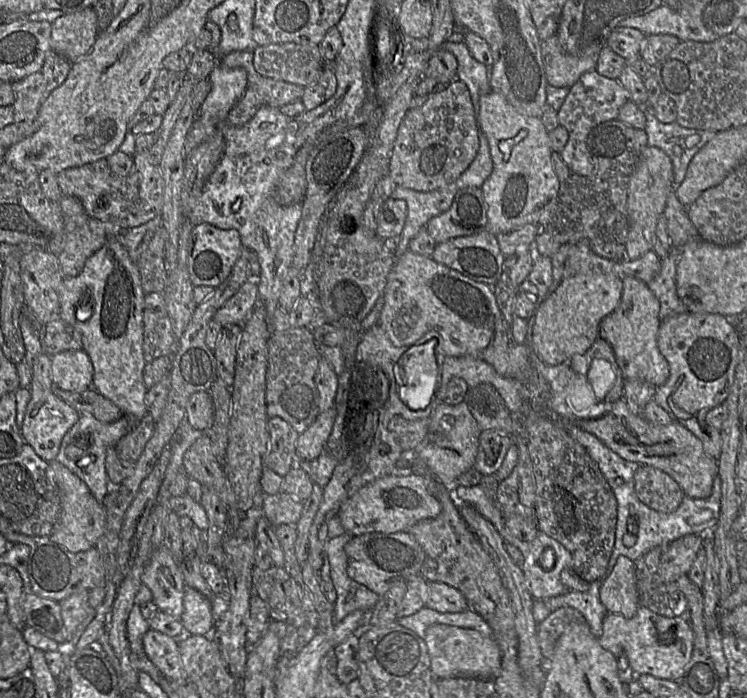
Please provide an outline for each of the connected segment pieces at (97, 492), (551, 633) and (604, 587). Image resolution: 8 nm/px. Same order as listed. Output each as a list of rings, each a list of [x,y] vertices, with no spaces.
[[[80,413],[80,415],[77,423],[64,437],[55,462],[63,464],[82,479],[96,500],[102,503],[112,489],[105,465],[107,451],[128,432],[132,421],[124,414],[118,420],[109,424],[102,423],[89,414]]]
[[[572,607],[557,609],[537,623],[537,640],[543,661],[550,660],[565,630],[576,623],[586,623],[586,620],[578,610]]]
[[[619,556],[611,572],[600,583],[600,600],[608,613],[630,619],[640,608],[634,562]]]

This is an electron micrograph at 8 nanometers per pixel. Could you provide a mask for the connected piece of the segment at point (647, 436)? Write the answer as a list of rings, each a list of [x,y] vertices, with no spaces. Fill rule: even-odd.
[[[622,398],[615,401],[601,417],[572,423],[595,435],[623,459],[667,473],[679,484],[686,496],[705,499],[711,495],[718,461],[710,458],[705,453],[702,442],[680,423],[672,421],[666,426],[654,425],[643,416],[631,413]]]

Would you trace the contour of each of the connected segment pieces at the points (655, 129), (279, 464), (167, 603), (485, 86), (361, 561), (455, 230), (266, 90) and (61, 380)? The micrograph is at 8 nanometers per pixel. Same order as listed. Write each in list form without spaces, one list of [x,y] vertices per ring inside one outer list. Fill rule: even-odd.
[[[646,109],[646,125],[644,131],[648,138],[647,146],[653,146],[663,150],[671,159],[674,185],[679,185],[684,180],[688,165],[693,156],[717,134],[713,130],[686,128],[676,121],[662,123],[648,109]],[[692,135],[699,135],[700,140],[694,146],[688,148],[685,145],[685,140],[688,136]]]
[[[279,417],[267,421],[269,444],[264,456],[264,468],[284,477],[291,469],[300,467],[296,453],[299,433]]]
[[[157,548],[141,576],[141,585],[152,593],[152,601],[159,611],[179,619],[184,609],[186,584],[183,573],[171,553]]]
[[[446,41],[439,49],[447,50],[456,57],[458,62],[456,79],[467,85],[477,111],[480,97],[492,91],[490,68],[478,62],[463,42]]]
[[[406,531],[393,534],[370,533],[352,537],[345,545],[347,574],[379,597],[385,595],[398,581],[420,575],[425,554],[419,543]]]
[[[467,187],[457,192],[451,207],[426,223],[429,235],[438,243],[470,236],[487,226],[487,205],[481,188]]]
[[[258,72],[247,74],[247,86],[242,97],[228,112],[223,125],[240,127],[262,107],[281,107],[301,100],[305,87],[279,79],[265,77]]]
[[[64,351],[51,356],[51,380],[54,386],[69,392],[92,388],[93,365],[83,351]]]

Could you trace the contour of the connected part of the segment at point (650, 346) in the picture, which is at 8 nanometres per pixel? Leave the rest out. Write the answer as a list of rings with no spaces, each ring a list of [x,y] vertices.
[[[623,277],[622,285],[620,303],[600,322],[599,337],[612,347],[625,381],[638,380],[660,387],[667,381],[670,370],[657,346],[657,334],[661,325],[659,301],[649,286],[641,280]]]

